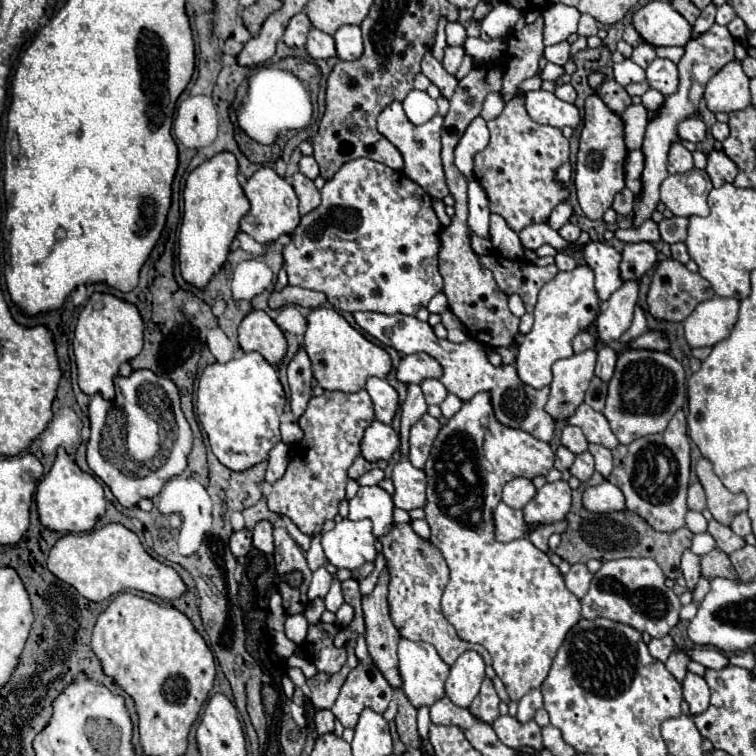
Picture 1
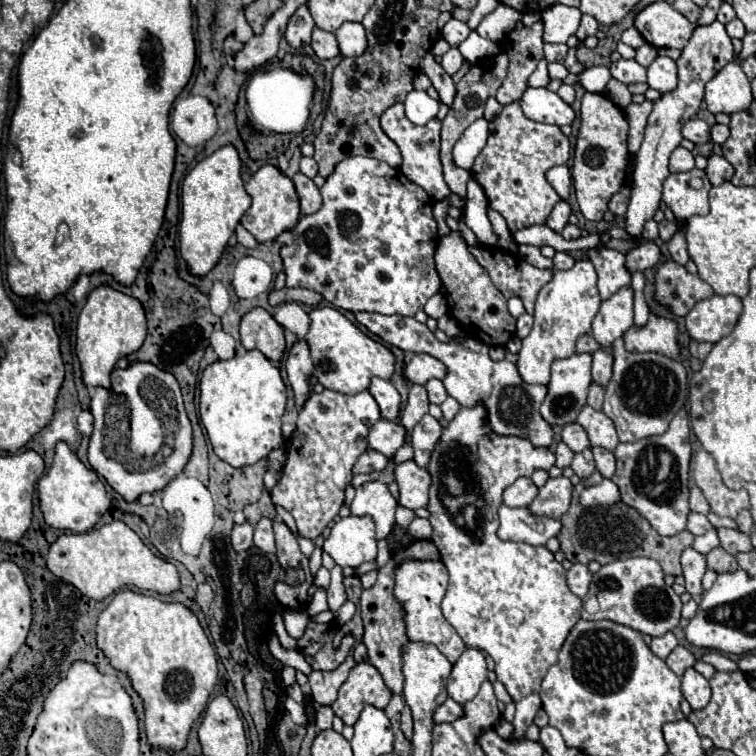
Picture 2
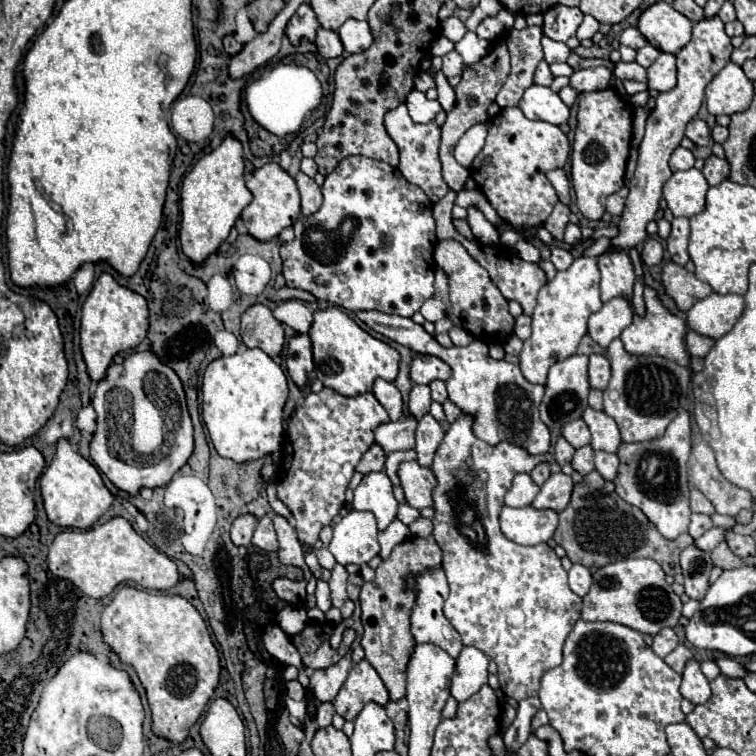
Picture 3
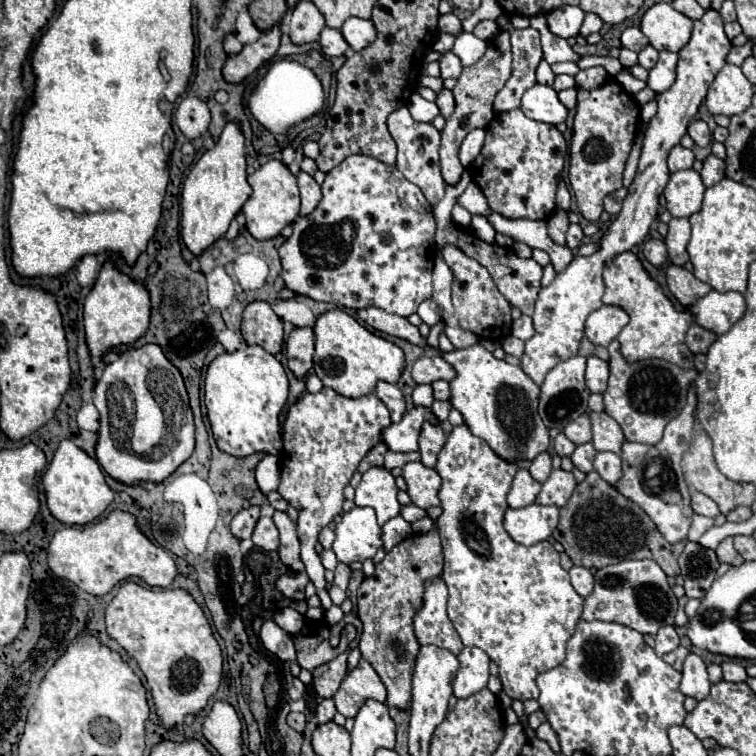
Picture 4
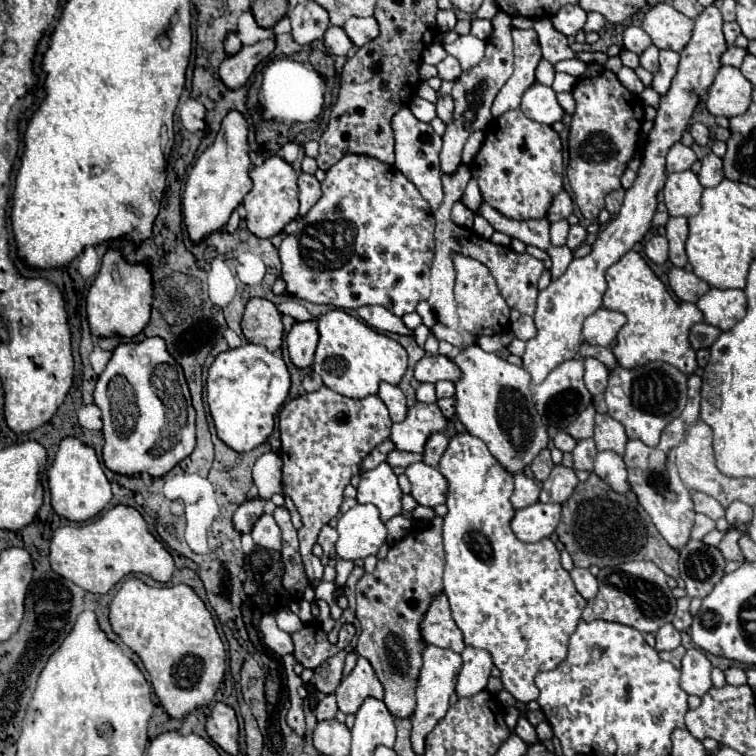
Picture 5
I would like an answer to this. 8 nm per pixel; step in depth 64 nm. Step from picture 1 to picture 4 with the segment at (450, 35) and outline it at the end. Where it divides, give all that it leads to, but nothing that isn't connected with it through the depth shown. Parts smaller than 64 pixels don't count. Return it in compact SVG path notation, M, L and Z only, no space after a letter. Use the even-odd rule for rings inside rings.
M452 12L450 14L442 14L438 18L438 28L440 28L440 32L448 32L448 34L454 34L454 36L458 36L462 32L460 20Z

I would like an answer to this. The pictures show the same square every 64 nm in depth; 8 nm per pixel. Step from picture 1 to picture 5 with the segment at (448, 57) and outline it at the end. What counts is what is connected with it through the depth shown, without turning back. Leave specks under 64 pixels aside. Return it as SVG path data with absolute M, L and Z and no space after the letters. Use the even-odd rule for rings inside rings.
M446 56L436 68L438 68L440 80L456 80L462 74L462 68L454 56Z

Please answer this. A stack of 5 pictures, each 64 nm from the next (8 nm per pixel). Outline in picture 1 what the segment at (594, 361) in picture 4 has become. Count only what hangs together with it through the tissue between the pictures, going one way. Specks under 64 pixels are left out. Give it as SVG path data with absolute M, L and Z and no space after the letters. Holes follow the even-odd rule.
M600 346L598 348L598 360L596 360L596 370L594 370L594 374L600 378L600 380L604 380L604 382L608 382L610 378L612 378L612 374L614 374L614 366L616 366L616 352L610 348L610 346Z

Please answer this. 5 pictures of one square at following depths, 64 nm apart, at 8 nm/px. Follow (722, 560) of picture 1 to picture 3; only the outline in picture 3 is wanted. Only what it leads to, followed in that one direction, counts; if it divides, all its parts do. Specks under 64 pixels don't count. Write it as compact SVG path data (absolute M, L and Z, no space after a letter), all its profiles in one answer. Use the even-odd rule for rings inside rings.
M726 542L718 544L718 548L712 552L712 562L714 562L714 566L720 566L720 568L724 568L724 570L738 568L738 566L744 564L742 558L738 560L738 556L734 556L734 552L730 552L730 548L728 548Z

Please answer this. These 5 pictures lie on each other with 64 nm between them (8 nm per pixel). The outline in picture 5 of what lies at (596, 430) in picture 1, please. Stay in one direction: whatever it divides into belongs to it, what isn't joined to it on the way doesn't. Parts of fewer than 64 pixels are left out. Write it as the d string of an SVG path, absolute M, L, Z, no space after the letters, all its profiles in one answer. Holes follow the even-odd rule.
M596 414L596 428L594 428L594 442L596 448L612 450L616 454L624 454L624 446L628 442L628 436L624 432L624 426L614 420L610 414Z

